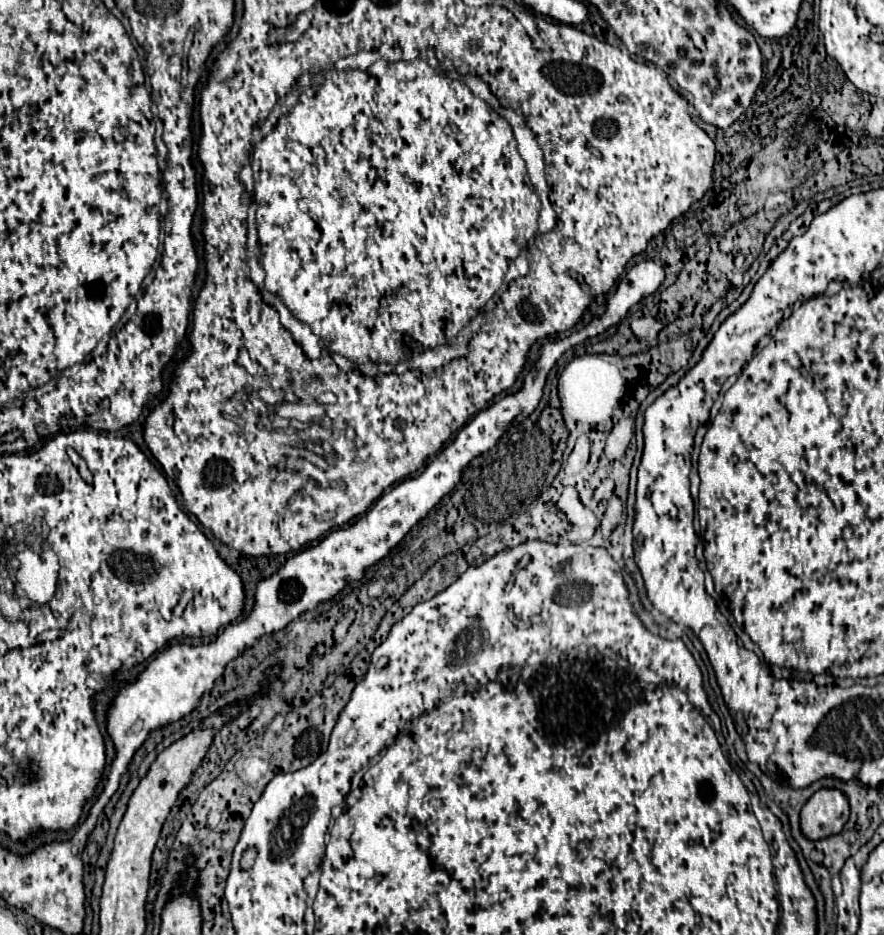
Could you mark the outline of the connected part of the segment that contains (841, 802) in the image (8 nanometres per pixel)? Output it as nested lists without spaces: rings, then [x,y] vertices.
[[[821,789],[817,791],[801,809],[801,831],[807,839],[811,841],[819,841],[827,835],[837,835],[841,833],[843,825],[849,819],[849,803],[845,799],[845,795],[837,789]]]

